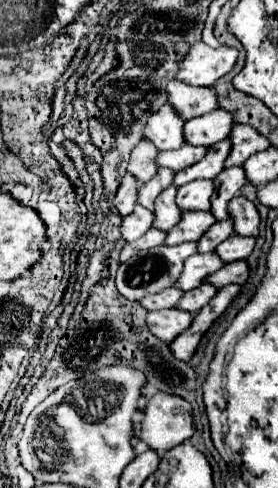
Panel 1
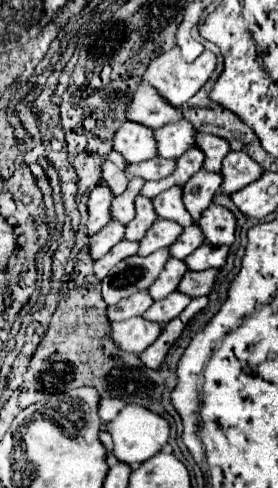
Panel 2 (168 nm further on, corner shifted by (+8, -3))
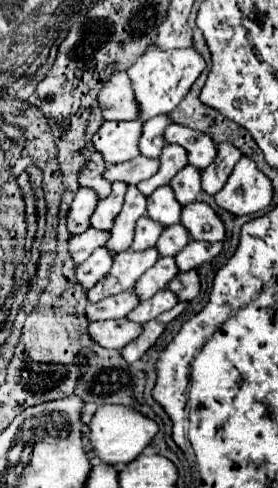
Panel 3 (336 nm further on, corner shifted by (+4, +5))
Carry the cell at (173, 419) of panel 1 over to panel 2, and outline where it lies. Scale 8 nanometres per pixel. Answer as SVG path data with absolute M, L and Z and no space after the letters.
M128 404L118 412L118 416L112 422L108 422L108 434L112 436L112 442L114 442L112 454L120 462L130 464L134 468L134 466L142 464L144 460L148 460L148 458L152 458L154 454L160 452L160 448L168 442L170 428L168 428L168 422L162 416L142 408L138 404Z

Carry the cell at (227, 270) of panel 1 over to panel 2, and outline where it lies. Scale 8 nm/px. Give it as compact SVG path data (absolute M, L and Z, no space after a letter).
M202 270L202 272L186 272L184 278L178 284L178 292L190 296L190 298L198 298L198 296L208 296L214 278L216 278L218 270Z

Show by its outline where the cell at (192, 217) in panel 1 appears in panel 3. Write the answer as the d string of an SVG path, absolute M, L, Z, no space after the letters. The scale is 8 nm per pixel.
M142 216L136 222L136 236L132 242L132 250L146 250L152 248L156 244L156 240L160 238L160 232L164 228L160 228L160 224L156 224L154 220L148 220L148 216Z

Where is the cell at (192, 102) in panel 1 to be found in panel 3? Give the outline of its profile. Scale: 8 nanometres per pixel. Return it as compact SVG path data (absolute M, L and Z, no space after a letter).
M116 72L100 90L104 120L138 120L140 104L132 92L132 82L126 72Z

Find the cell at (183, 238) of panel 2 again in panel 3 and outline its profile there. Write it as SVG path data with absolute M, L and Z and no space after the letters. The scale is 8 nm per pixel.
M174 224L172 228L166 228L156 244L160 256L176 256L186 244L190 242L188 232L184 232L182 224Z

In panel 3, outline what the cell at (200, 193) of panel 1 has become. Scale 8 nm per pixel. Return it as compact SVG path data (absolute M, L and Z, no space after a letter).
M160 186L148 196L148 216L164 226L172 226L180 222L182 206L176 204L176 196L172 196L172 188Z

